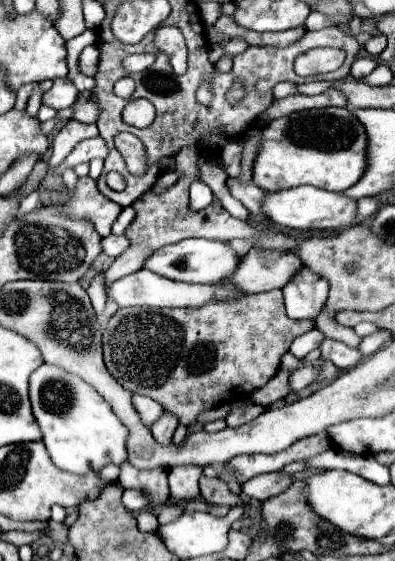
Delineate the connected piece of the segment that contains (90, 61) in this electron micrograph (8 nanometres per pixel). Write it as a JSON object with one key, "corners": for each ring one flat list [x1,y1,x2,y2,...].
{"corners":[[95,46,83,48,83,52,79,56,79,64,77,64,79,72,85,74,85,76,93,76,95,70,97,70,97,60,99,60,99,56,97,56,97,48]]}

